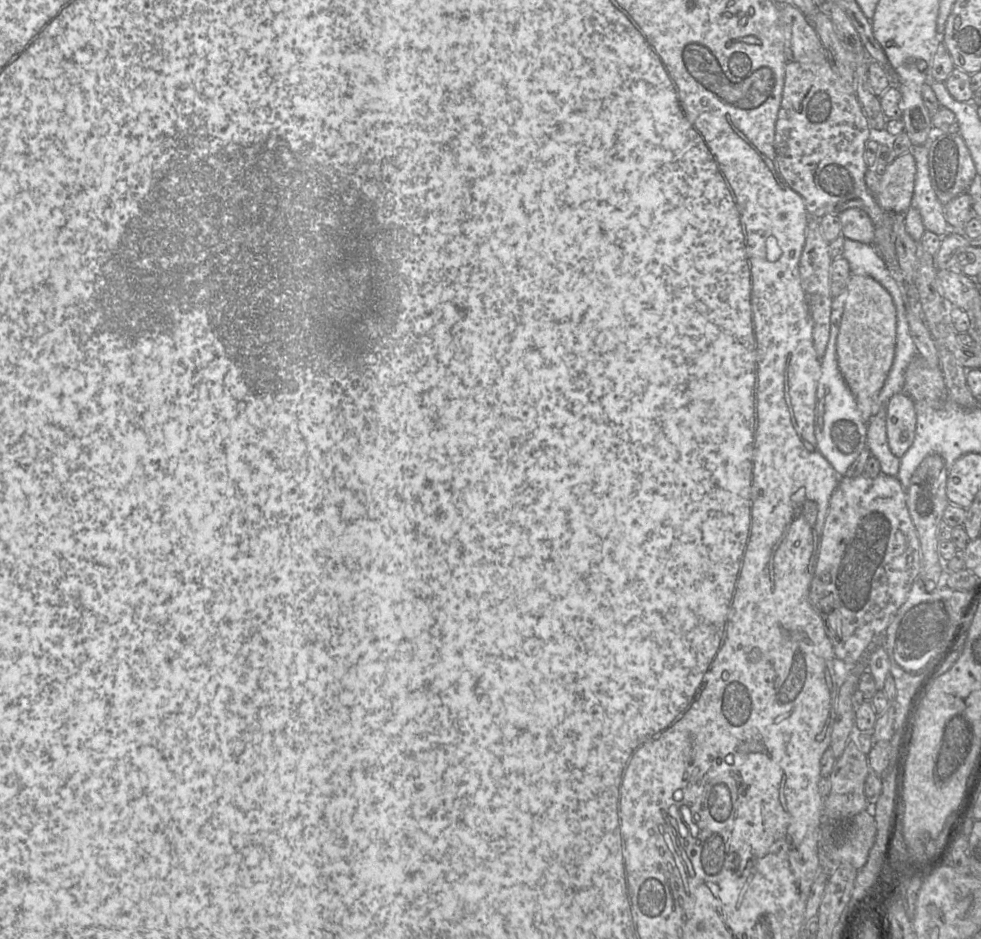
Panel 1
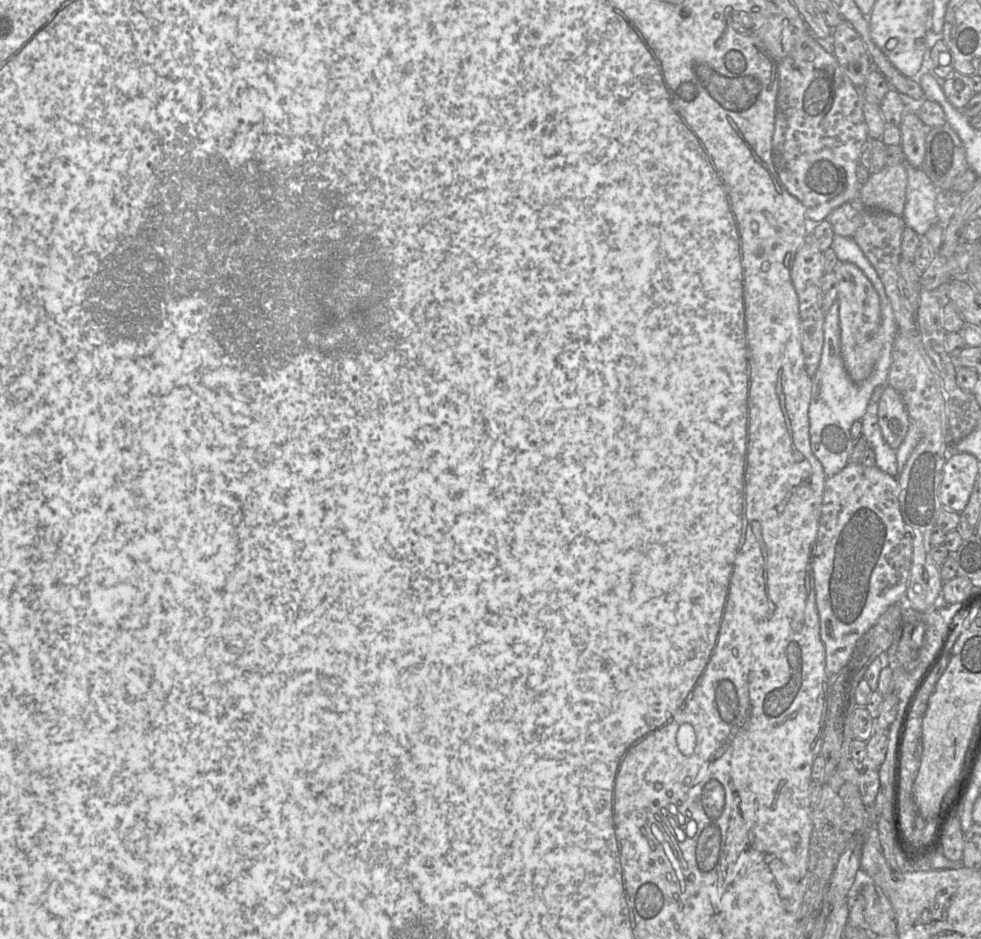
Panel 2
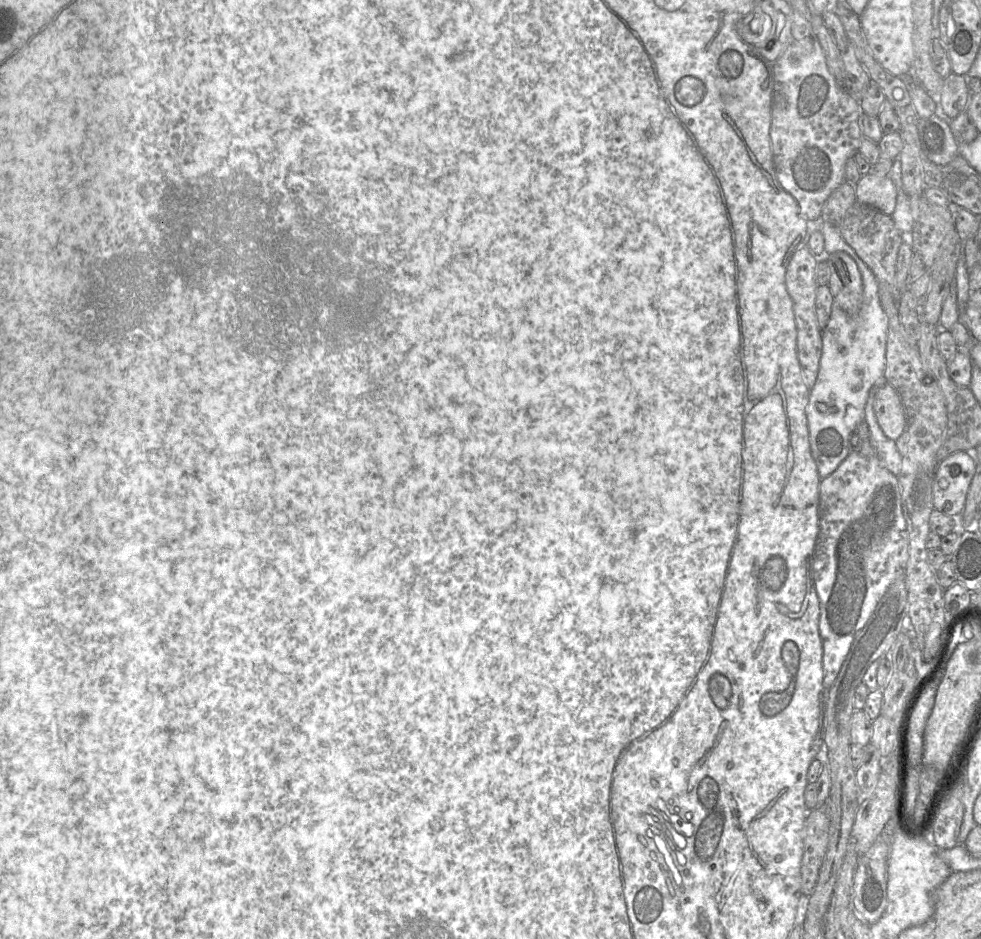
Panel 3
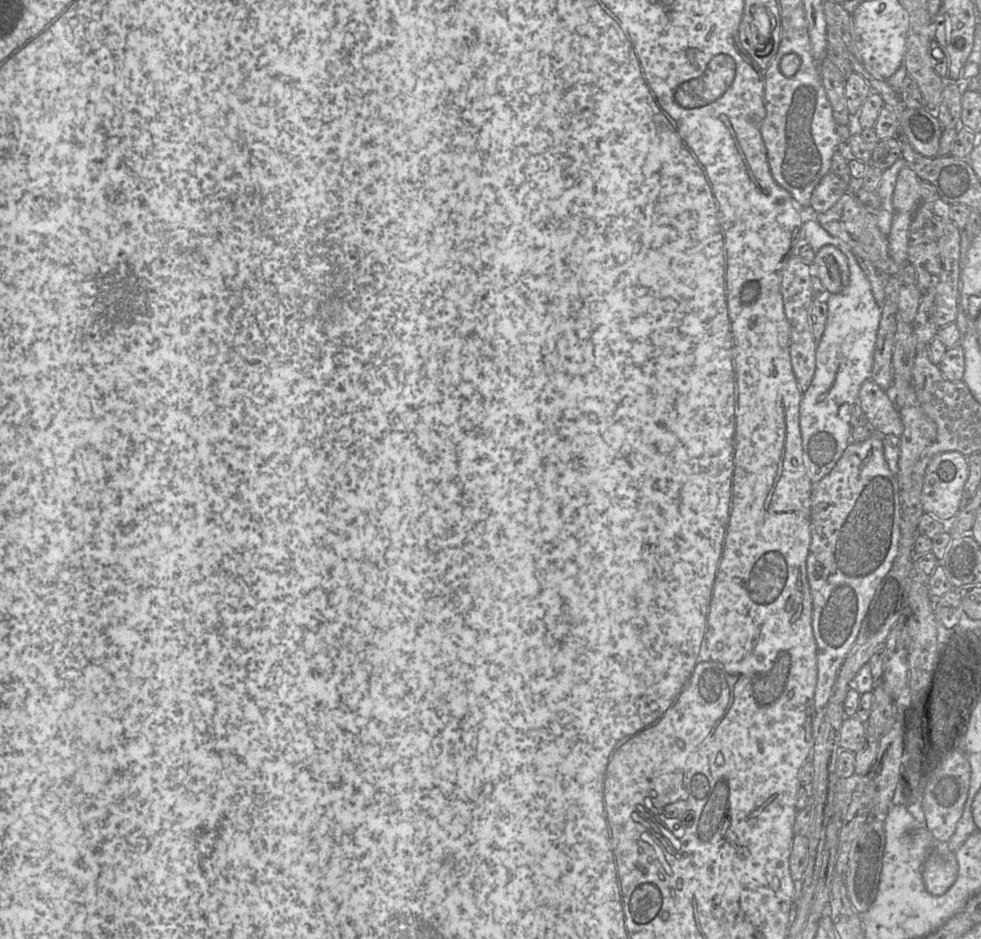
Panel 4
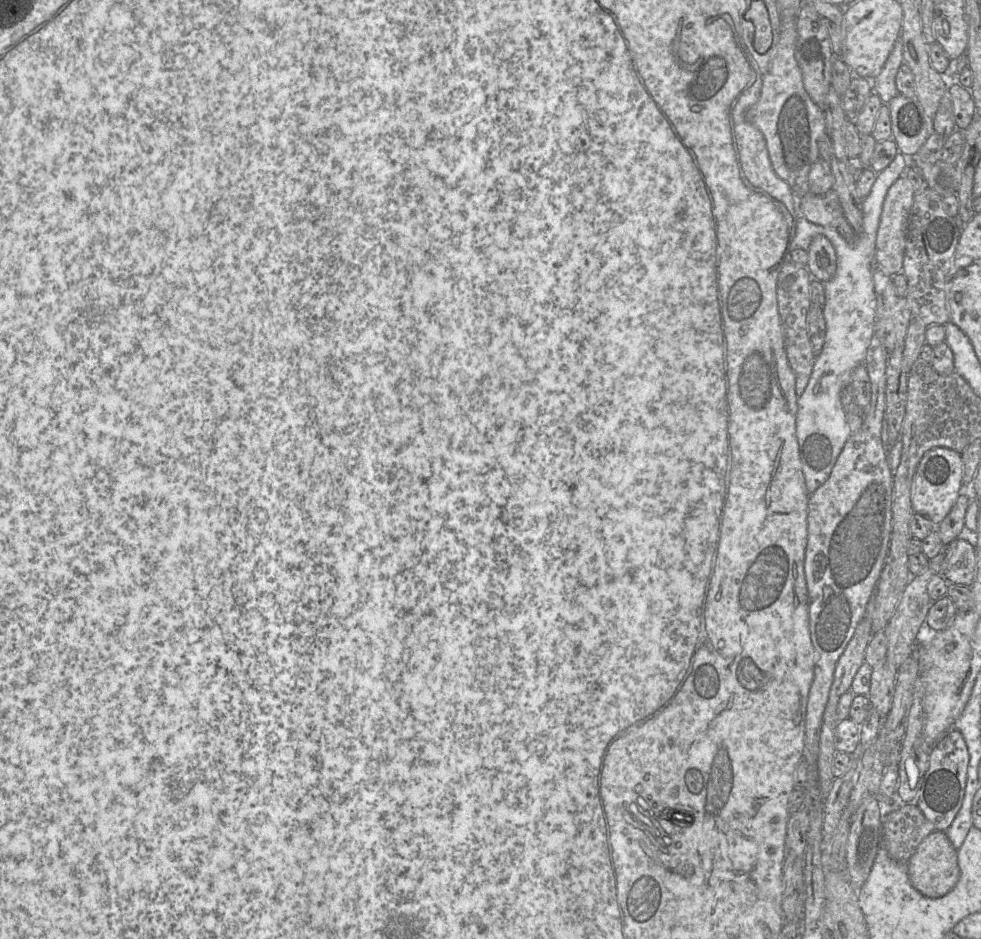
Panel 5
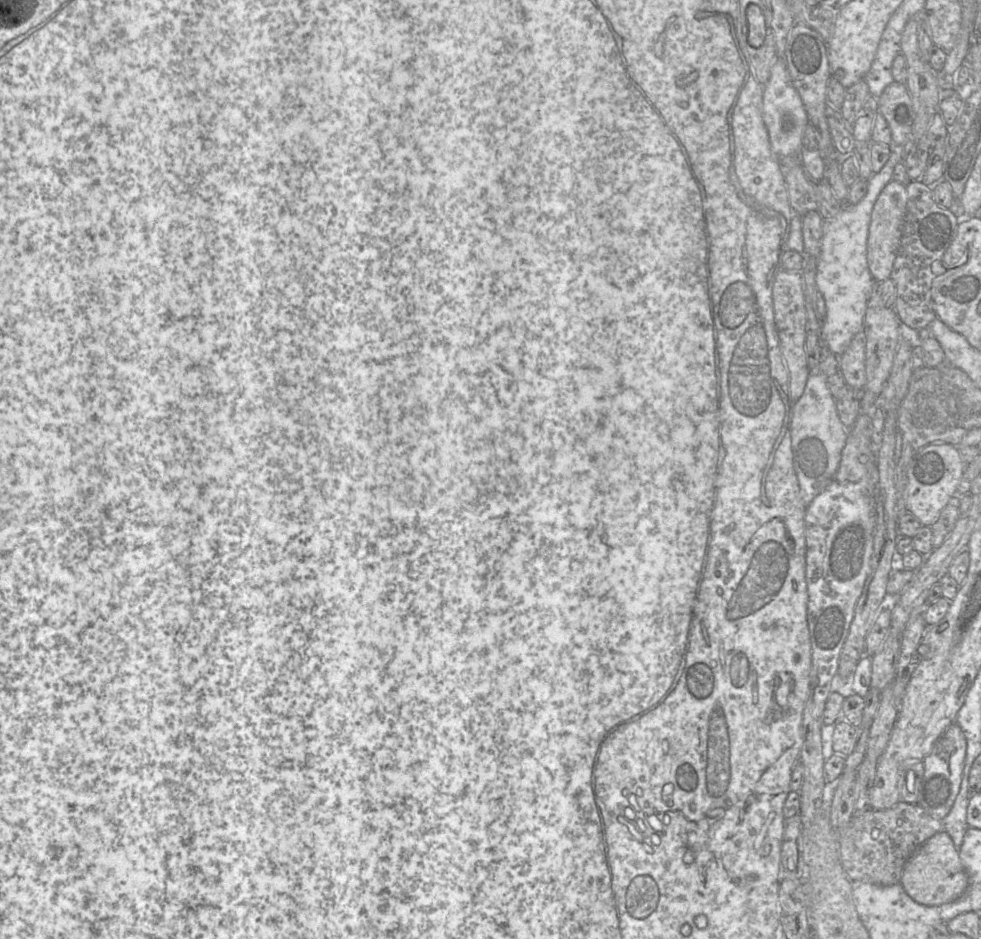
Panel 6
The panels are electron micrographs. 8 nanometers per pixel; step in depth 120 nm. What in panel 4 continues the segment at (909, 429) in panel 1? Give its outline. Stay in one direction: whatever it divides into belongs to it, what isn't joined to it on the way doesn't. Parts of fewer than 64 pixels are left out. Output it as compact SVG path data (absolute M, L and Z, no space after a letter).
M872 379L866 380L859 390L861 408L874 431L881 436L903 433L903 423L892 400Z

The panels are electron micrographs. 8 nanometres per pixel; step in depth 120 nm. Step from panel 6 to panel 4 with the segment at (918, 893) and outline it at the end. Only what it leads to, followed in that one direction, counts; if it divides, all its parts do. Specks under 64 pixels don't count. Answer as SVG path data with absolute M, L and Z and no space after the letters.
M938 841L938 844L929 853L922 866L922 878L926 890L932 895L943 895L955 883L957 876L958 863L955 853L949 850L947 843Z

